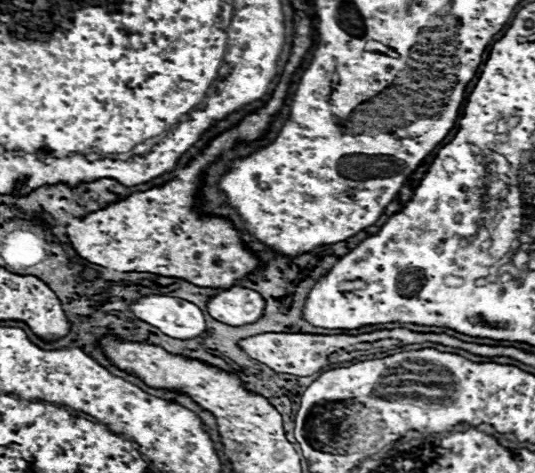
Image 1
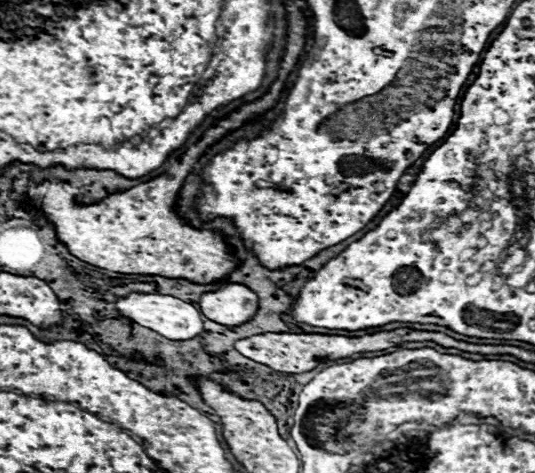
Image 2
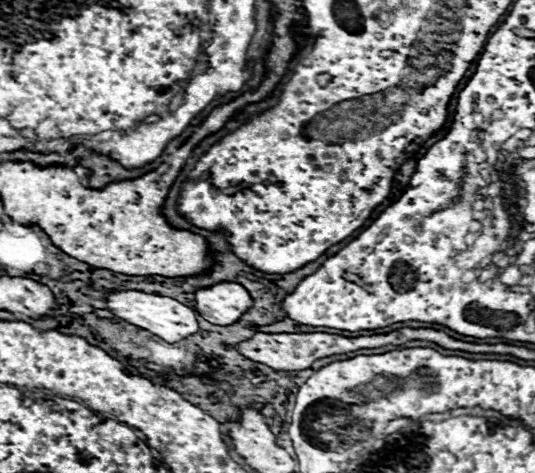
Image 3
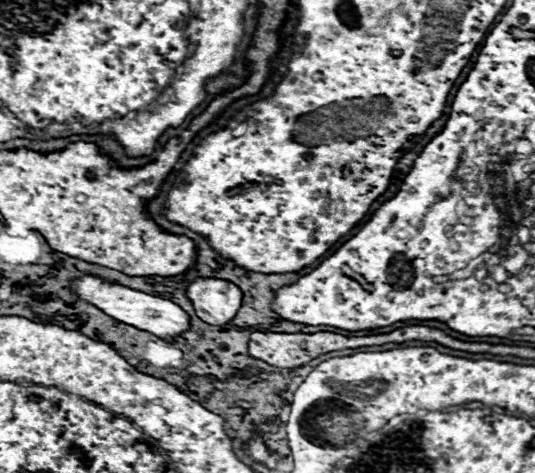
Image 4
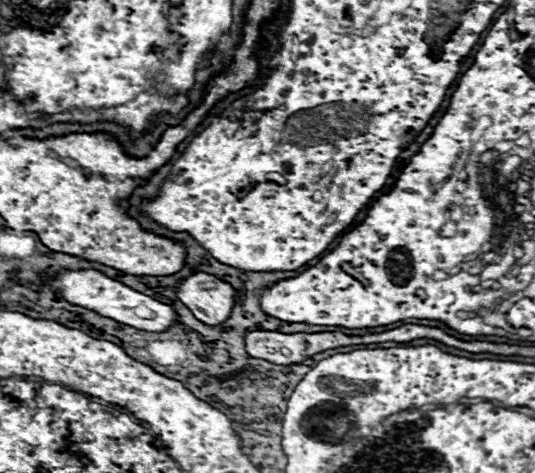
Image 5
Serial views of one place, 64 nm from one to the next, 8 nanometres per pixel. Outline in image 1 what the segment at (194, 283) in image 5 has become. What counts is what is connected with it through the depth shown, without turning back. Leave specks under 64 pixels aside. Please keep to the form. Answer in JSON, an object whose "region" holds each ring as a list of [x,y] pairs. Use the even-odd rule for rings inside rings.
{"region":[[[232,286],[208,300],[208,314],[228,326],[254,324],[264,314],[264,298],[248,288]]]}

